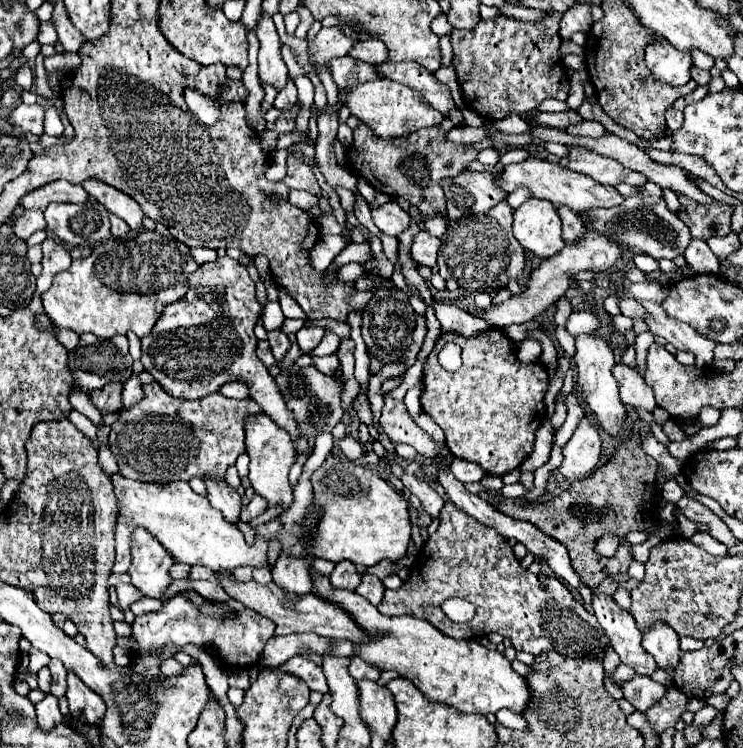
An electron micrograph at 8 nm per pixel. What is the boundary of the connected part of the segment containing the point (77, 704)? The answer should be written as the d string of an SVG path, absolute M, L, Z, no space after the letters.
M68 672L68 706L70 706L70 716L78 722L86 722L88 726L98 726L102 724L102 714L106 714L106 704L98 694L94 694L76 674Z

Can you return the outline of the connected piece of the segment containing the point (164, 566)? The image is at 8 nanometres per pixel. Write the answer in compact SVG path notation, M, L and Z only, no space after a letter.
M136 530L134 532L134 540L132 540L132 564L128 574L132 576L132 584L144 592L144 596L150 598L162 598L164 590L170 586L172 578L168 574L170 566L174 564L174 558L166 552L166 548L154 540L146 530Z

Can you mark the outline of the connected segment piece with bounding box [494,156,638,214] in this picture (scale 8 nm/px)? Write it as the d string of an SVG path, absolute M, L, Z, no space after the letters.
M530 156L528 160L524 162L518 162L518 164L510 164L504 168L504 172L500 176L494 178L494 184L498 188L502 188L506 194L508 192L514 192L516 188L520 186L526 186L530 190L530 194L534 198L540 198L540 200L548 200L552 202L554 206L568 206L572 208L574 212L586 212L586 210L594 210L594 208L612 208L612 206L618 206L622 204L626 198L638 194L638 190L630 184L618 184L618 186L602 186L598 182L594 182L592 178L584 176L584 174L578 174L574 170L568 170L556 162L550 162L550 160L542 160L542 158L534 158Z

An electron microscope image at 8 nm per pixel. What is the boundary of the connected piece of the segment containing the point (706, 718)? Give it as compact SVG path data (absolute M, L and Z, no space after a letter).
M704 706L704 708L702 708L702 710L698 710L694 716L696 716L696 718L694 718L694 722L692 722L692 724L694 724L694 728L696 728L696 730L700 730L700 732L702 732L702 730L704 730L704 728L706 728L706 726L708 726L716 716L718 716L718 710L716 710L716 708L712 708L712 706Z

